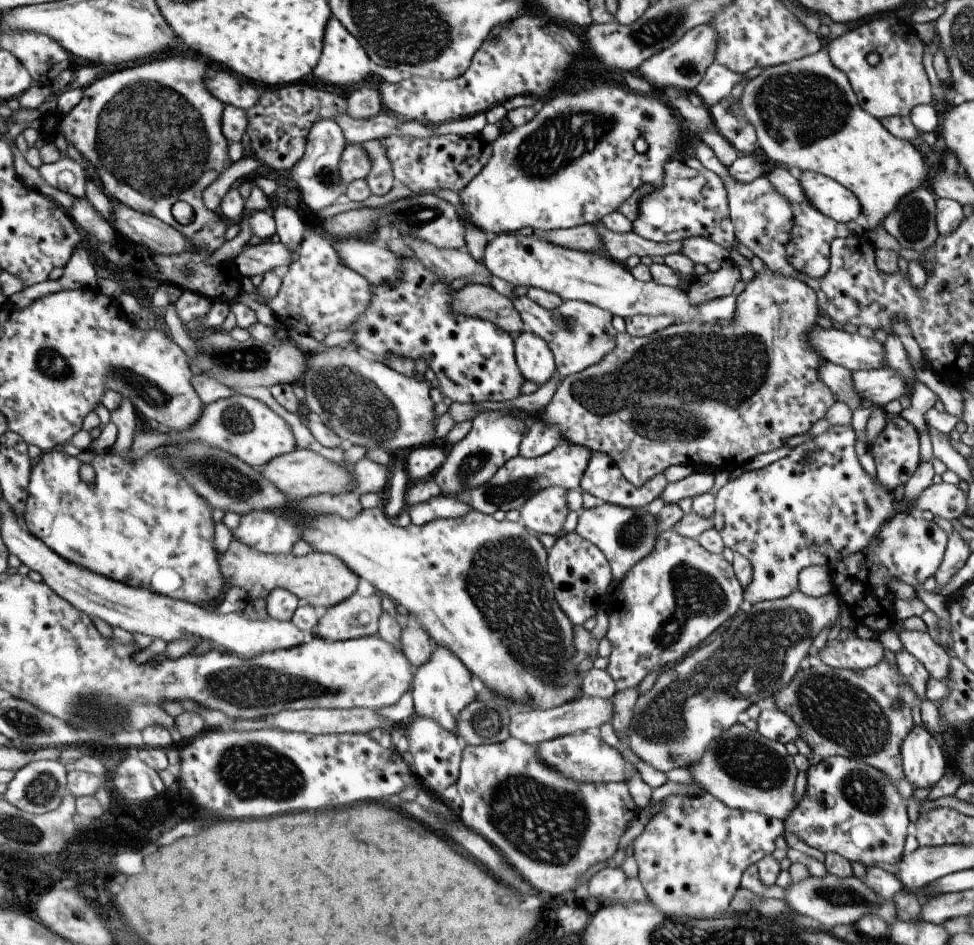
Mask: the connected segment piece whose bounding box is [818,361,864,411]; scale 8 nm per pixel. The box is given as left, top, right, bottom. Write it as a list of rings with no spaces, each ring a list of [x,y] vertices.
[[[828,361],[818,370],[820,370],[818,372],[820,380],[827,384],[838,400],[844,402],[853,411],[863,408],[862,400],[864,398],[860,398],[860,394],[856,394],[854,386],[852,386],[852,371]]]

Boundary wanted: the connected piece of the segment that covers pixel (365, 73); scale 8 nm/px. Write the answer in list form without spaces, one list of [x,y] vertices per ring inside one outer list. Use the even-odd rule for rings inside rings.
[[[330,16],[326,30],[324,30],[324,44],[318,64],[314,67],[313,75],[322,82],[334,86],[352,86],[361,81],[372,79],[372,62],[367,52],[351,32],[334,16]]]

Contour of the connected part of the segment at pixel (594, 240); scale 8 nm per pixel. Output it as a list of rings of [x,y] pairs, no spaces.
[[[596,223],[580,225],[569,229],[550,230],[550,232],[533,232],[540,240],[546,240],[556,246],[564,246],[570,250],[603,252],[604,244],[600,234],[596,232]]]

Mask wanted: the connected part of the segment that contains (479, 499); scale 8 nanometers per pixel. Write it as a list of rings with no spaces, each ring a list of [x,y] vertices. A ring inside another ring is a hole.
[[[562,442],[548,454],[540,458],[524,458],[516,455],[501,466],[492,478],[476,488],[464,488],[458,494],[450,494],[451,498],[460,500],[474,508],[478,512],[492,515],[497,510],[520,510],[536,492],[550,488],[550,486],[562,486],[566,490],[579,489],[580,481],[590,460],[591,450],[582,445],[568,445]]]

